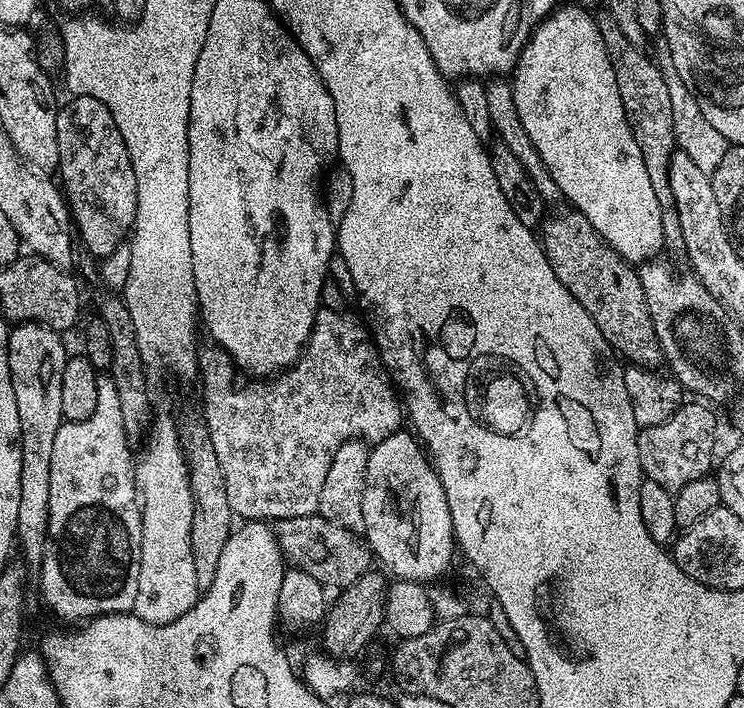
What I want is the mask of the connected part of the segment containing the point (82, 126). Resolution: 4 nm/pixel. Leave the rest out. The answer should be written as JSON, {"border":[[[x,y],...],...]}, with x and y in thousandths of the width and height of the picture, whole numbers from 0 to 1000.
{"border":[[[97,136],[93,143],[86,154],[82,151],[75,160],[81,219],[78,254],[89,278],[91,297],[97,302],[106,343],[112,349],[114,345],[129,364],[138,364],[151,359],[161,345],[173,338],[183,314],[185,257],[180,251],[180,234],[175,229],[169,201],[164,201],[164,189],[159,189],[159,178],[153,178],[148,155],[142,155],[142,150],[132,138],[120,136]]]}

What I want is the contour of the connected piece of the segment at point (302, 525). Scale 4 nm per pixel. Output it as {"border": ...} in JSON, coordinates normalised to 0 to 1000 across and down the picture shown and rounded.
{"border":[[[427,726],[372,734],[368,740],[371,764],[383,792],[391,801],[411,805],[417,816],[427,816],[437,832],[461,833],[468,831],[489,808],[501,801],[503,787],[491,764],[480,753],[460,743],[449,743]]]}

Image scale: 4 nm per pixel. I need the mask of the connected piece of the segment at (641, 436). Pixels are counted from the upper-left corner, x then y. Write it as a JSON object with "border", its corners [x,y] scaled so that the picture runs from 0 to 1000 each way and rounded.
{"border":[[[919,568],[905,588],[895,590],[892,596],[874,600],[871,605],[860,605],[855,623],[862,668],[870,677],[884,681],[884,686],[890,686],[897,695],[907,698],[911,692],[917,692],[917,686],[922,686],[922,681],[933,681],[933,675],[950,672],[958,665],[957,637],[962,633],[962,588],[946,571]]]}

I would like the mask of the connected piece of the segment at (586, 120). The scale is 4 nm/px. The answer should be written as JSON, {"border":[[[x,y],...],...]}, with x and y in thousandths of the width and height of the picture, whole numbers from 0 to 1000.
{"border":[[[763,6],[733,23],[694,82],[685,123],[696,167],[702,167],[702,178],[707,189],[712,189],[718,212],[723,212],[745,257],[750,257],[754,278],[765,282],[773,298],[784,302],[793,319],[798,319],[798,325],[837,367],[875,369],[880,363],[876,360],[894,349],[890,294],[879,274],[879,263],[874,263],[874,246],[868,246],[863,212],[844,175],[841,155],[831,133],[831,116],[825,110],[825,93],[820,93],[797,18]]]}

